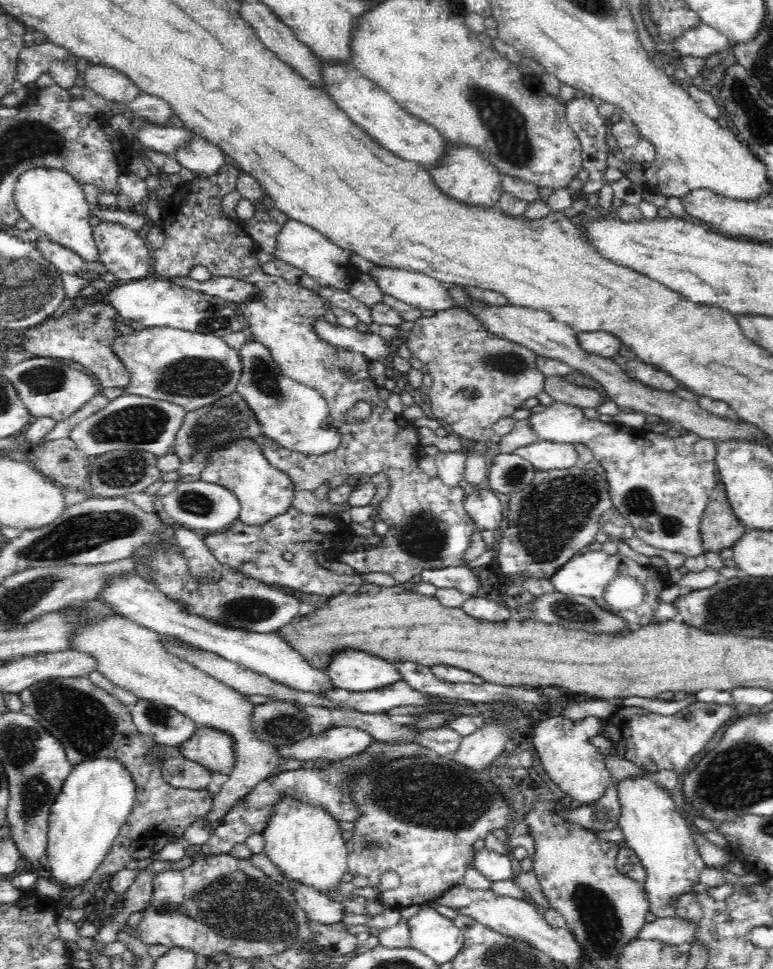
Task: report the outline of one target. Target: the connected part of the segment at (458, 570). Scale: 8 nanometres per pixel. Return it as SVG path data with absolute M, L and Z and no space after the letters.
M458 565L424 570L418 573L418 576L422 584L432 584L436 588L455 588L464 594L474 596L481 587L474 573L475 571L467 566Z

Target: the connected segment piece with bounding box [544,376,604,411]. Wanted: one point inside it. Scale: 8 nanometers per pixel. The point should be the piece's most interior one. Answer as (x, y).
(561, 391)

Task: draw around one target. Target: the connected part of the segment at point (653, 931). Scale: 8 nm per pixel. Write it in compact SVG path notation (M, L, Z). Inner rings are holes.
M658 917L652 922L642 924L642 928L636 932L635 940L641 942L658 942L664 946L681 946L690 944L694 927L674 918Z

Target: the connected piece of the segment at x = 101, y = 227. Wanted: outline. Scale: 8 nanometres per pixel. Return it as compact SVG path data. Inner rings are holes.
M98 222L92 227L93 241L98 251L97 260L116 276L116 283L130 283L146 279L153 267L153 249L137 231L122 224Z

